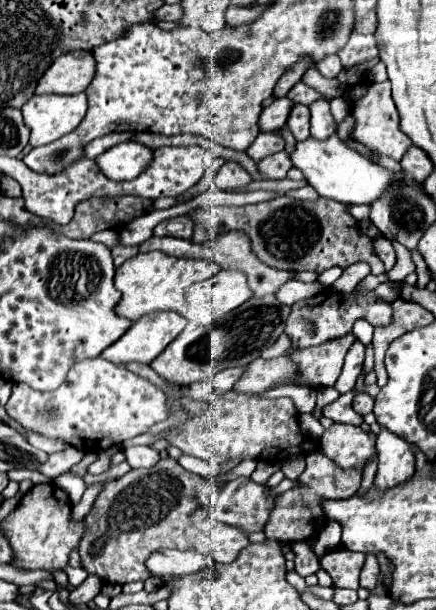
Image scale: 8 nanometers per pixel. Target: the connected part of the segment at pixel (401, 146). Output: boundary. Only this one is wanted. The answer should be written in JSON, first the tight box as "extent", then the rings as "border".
{"extent":[351,81,411,161],"border":[[[389,81],[371,83],[367,95],[363,99],[359,99],[351,107],[351,113],[355,117],[355,129],[353,129],[353,139],[355,141],[359,141],[359,143],[379,151],[381,155],[387,155],[387,157],[391,157],[395,161],[401,161],[401,157],[403,157],[405,149],[409,149],[411,141],[399,129],[399,117],[397,117],[397,109],[393,105],[393,99],[391,99],[391,85],[389,85]]]}

